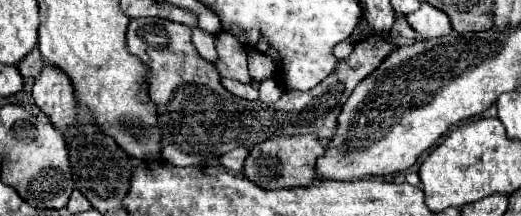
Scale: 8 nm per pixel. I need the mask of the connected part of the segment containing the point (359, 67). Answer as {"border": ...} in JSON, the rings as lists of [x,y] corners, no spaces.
{"border":[[[133,18],[127,28],[127,48],[151,68],[149,96],[157,104],[159,112],[163,160],[173,166],[193,166],[207,164],[207,160],[215,160],[237,146],[255,146],[273,136],[313,134],[319,140],[331,140],[337,130],[337,116],[343,104],[355,86],[369,76],[389,52],[395,50],[395,44],[381,36],[367,36],[357,42],[351,56],[337,62],[333,74],[329,74],[313,90],[285,90],[273,104],[241,100],[227,92],[219,82],[221,76],[215,66],[197,54],[191,42],[191,28],[185,24],[163,18],[157,18],[157,22],[155,18]]]}

